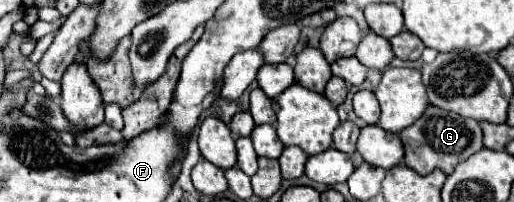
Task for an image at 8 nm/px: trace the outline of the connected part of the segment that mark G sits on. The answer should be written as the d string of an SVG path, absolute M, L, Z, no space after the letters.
M429 106L423 116L415 124L407 126L407 130L401 130L399 136L405 146L405 164L421 176L431 174L435 168L441 168L445 174L451 174L459 162L483 148L481 128L477 120L461 118L459 114L439 110L437 106Z

